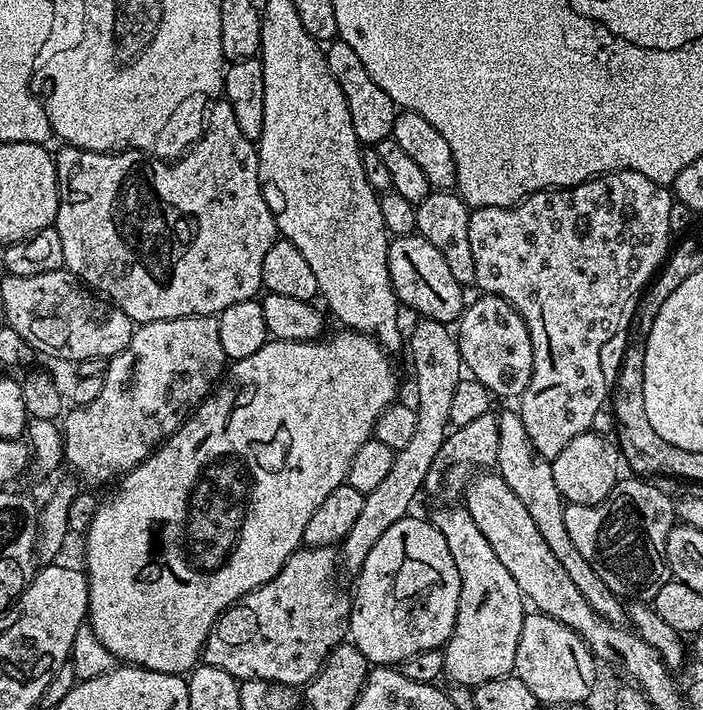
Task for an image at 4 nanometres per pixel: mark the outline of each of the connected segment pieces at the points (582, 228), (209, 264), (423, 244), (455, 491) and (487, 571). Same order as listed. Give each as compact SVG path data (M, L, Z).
M605 172L592 180L582 182L573 188L547 188L544 192L536 192L521 200L511 208L502 206L486 206L474 208L468 213L470 218L470 251L474 254L475 287L481 293L490 296L501 296L506 302L518 310L518 314L526 322L530 342L532 343L532 377L526 390L518 398L518 411L522 418L522 426L526 426L526 434L530 442L534 442L534 450L549 461L553 460L566 445L574 442L578 434L589 431L594 422L594 414L605 407L610 396L610 376L604 373L604 360L600 357L600 348L604 348L612 340L612 335L619 330L620 324L631 321L636 315L638 297L647 289L650 281L660 271L669 251L668 239L673 239L670 230L670 206L674 196L665 185L646 178L646 174L637 172Z
M220 98L209 107L206 113L206 123L204 133L200 135L199 140L184 153L183 156L169 162L166 160L158 160L154 156L149 156L143 152L135 150L117 150L114 152L91 152L90 150L82 150L81 148L61 147L61 152L55 153L56 177L58 178L58 190L60 197L58 198L58 214L56 215L56 223L54 225L58 238L62 238L62 258L64 259L64 268L72 272L87 287L95 290L101 297L107 298L111 303L120 308L126 315L132 319L133 325L149 324L150 322L162 322L170 318L186 318L187 316L216 316L222 310L226 310L226 306L234 306L234 302L246 302L253 299L262 288L262 262L266 258L266 254L270 251L270 246L278 239L276 231L276 220L272 216L270 206L266 202L266 198L260 189L260 154L257 145L250 138L246 138L246 134L242 134L238 122L234 119L234 110L230 110L227 100Z
M419 234L395 237L388 245L388 269L390 270L390 282L396 292L396 299L426 320L437 320L449 326L455 325L466 307L464 300L465 285L454 278L450 266L446 266L446 258L442 253L430 246L426 238Z
M495 411L482 414L482 418L469 422L467 426L453 427L445 436L442 446L430 466L430 474L426 474L423 491L429 492L434 499L440 500L436 502L459 501L464 495L466 481L470 474L495 465L498 458L499 429L500 418Z
M463 506L437 508L440 509L430 516L432 525L446 538L446 546L450 546L450 554L454 554L454 566L458 566L460 575L460 597L454 630L442 649L444 676L450 678L452 684L475 686L482 682L490 682L494 678L502 678L513 671L514 658L518 650L518 634L522 634L522 622L526 615L526 601L518 590L518 582L514 582L510 570L502 566L498 554L494 554L490 542L486 542L486 537L482 534L482 530L478 530L474 518L470 518L467 508Z

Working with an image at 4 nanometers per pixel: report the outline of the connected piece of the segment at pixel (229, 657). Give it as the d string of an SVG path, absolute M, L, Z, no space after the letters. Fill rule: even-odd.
M335 547L297 548L290 558L286 558L282 570L270 578L270 582L225 607L228 609L213 622L204 640L203 663L226 670L226 674L235 676L237 681L262 678L273 680L275 684L303 686L313 680L328 655L339 644L345 643L348 616L352 612L349 593L344 593L336 585L336 568L338 572L338 552Z

